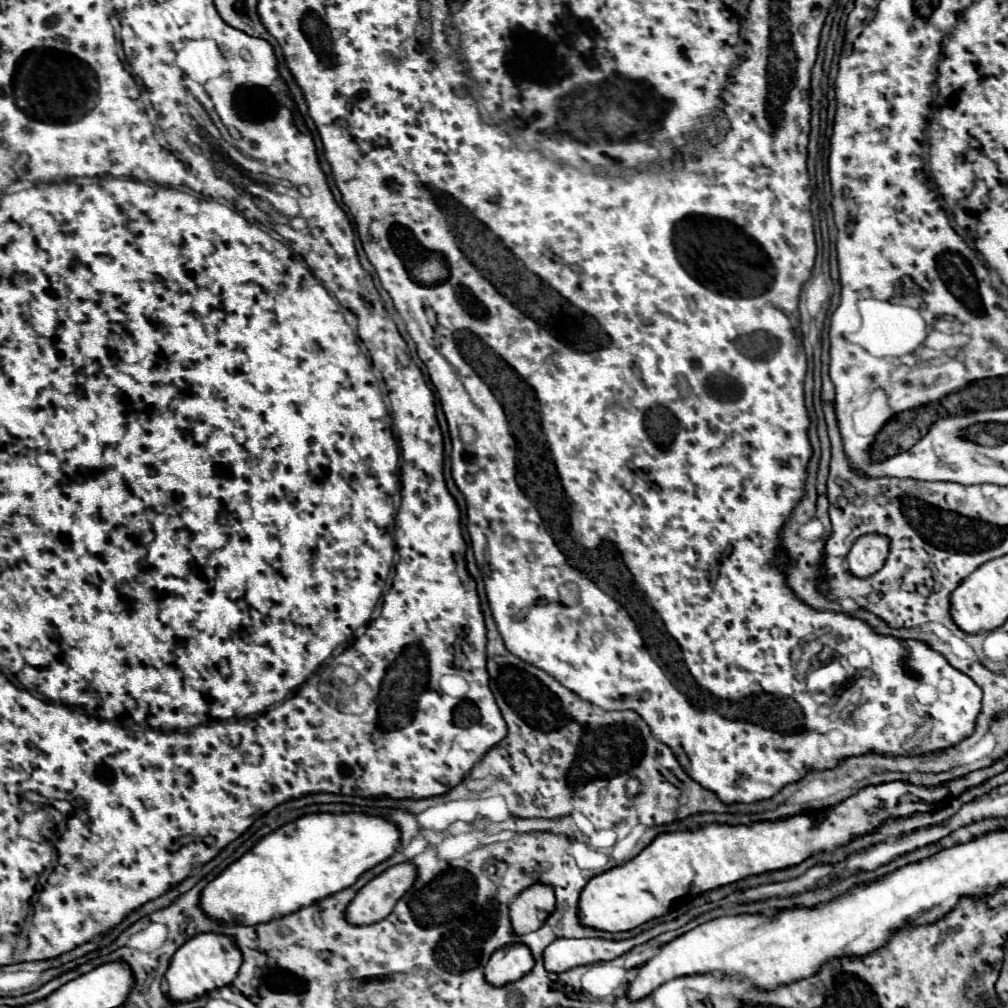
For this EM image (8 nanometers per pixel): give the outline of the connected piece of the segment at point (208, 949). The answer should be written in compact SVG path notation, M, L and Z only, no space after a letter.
M214 932L196 934L172 956L170 968L166 972L168 996L178 1002L190 1002L196 996L202 996L210 990L230 984L236 978L240 964L242 964L242 952L232 936L214 934Z

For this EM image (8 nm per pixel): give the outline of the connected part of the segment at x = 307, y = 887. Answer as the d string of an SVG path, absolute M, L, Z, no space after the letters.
M342 812L342 814L304 814L294 822L280 826L278 830L266 834L260 842L256 842L242 858L230 864L218 878L214 878L202 892L200 906L202 910L220 922L240 920L242 924L262 924L264 920L272 920L276 916L286 916L288 912L296 912L302 906L314 904L316 900L336 894L348 886L352 886L360 874L374 868L376 864L390 858L400 846L400 830L396 822L362 814L362 812Z

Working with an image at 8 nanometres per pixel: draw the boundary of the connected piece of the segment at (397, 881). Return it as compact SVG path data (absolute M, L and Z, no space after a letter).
M402 862L390 866L380 876L372 878L350 902L346 916L350 924L374 924L386 918L394 904L412 888L416 880L414 862Z

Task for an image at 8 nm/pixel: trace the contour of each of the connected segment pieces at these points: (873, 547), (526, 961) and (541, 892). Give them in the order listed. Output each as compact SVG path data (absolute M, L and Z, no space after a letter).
M864 534L848 554L848 566L854 576L872 576L884 566L890 552L890 538L884 534Z
M512 944L492 954L490 962L484 968L484 974L490 984L510 984L528 974L534 964L536 960L526 944Z
M536 882L528 886L512 904L510 918L516 934L528 934L538 930L544 920L554 912L556 896L550 884Z

